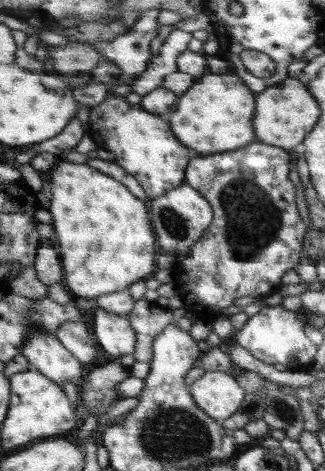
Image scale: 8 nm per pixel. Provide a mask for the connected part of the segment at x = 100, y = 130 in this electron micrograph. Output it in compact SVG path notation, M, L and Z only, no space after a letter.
M108 92L108 96L102 105L91 107L87 133L98 144L99 148L112 152L116 156L115 161L140 180L152 200L182 185L186 179L188 163L197 156L194 149L180 143L174 133L171 121L164 120L158 113L148 111L141 104L136 106L130 104L124 96L116 96L114 92Z

